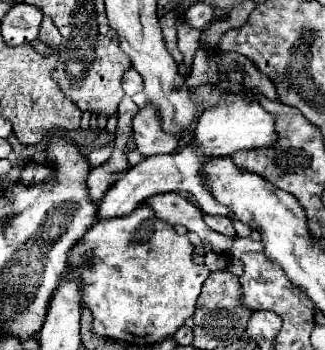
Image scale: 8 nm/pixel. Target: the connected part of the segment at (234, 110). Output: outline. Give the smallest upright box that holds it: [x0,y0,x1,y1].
[97,66,277,220]

